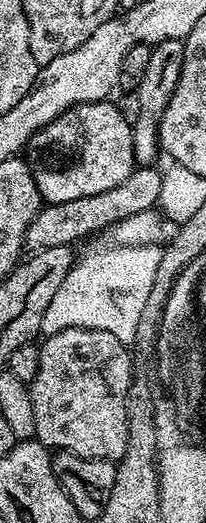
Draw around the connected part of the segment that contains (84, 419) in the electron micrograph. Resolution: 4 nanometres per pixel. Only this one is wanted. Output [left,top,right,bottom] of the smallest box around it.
[29,326,133,463]

